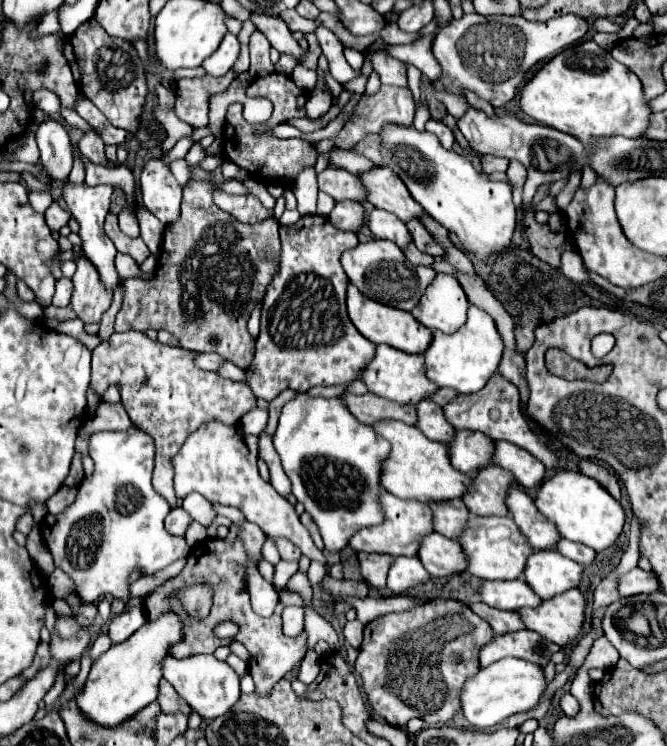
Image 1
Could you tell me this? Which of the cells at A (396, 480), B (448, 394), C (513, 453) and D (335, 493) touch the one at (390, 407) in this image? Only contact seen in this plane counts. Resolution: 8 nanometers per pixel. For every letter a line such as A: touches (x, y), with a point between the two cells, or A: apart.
A: touches (395, 420)
B: apart
C: apart
D: touches (354, 415)

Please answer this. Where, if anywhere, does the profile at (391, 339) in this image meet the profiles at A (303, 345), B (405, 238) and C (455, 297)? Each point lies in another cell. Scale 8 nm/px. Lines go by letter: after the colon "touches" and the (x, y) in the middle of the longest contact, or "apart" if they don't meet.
A: touches (352, 321)
B: apart
C: touches (420, 322)

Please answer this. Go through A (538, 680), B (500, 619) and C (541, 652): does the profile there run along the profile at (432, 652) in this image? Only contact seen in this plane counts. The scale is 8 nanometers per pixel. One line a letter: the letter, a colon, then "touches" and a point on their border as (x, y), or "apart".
A: touches (462, 688)
B: touches (483, 619)
C: touches (481, 647)

